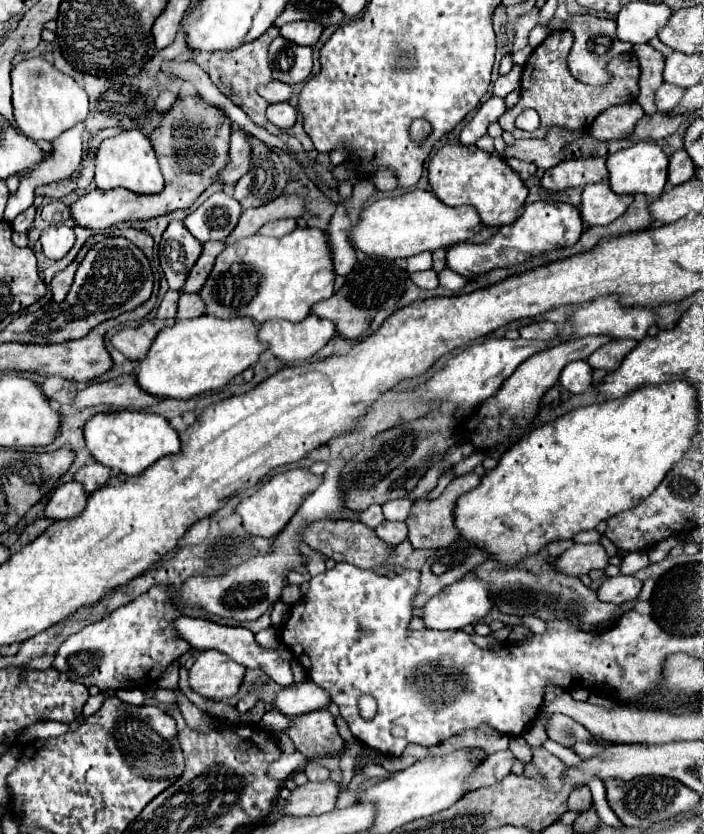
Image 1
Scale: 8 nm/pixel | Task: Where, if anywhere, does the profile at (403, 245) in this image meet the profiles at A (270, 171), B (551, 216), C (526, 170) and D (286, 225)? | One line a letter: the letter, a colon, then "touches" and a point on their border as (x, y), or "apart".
A: apart
B: touches (458, 242)
C: apart
D: apart

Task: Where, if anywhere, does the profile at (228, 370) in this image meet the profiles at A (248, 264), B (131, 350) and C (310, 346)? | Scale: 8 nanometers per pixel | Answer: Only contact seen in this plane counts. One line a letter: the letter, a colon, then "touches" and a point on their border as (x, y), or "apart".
A: touches (231, 318)
B: touches (154, 338)
C: touches (259, 340)

